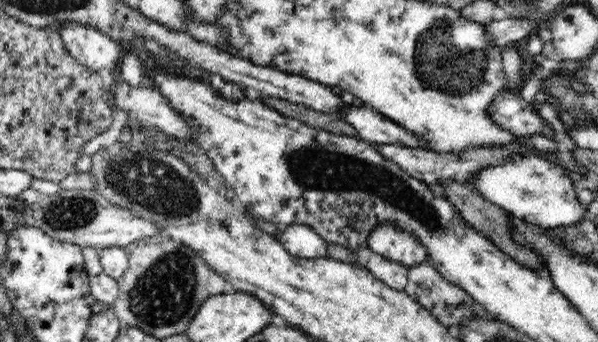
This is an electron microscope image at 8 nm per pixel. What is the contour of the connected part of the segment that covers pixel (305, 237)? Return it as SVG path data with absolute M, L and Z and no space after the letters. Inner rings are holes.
M303 224L288 225L280 242L296 258L315 260L329 257L326 241L312 228Z

